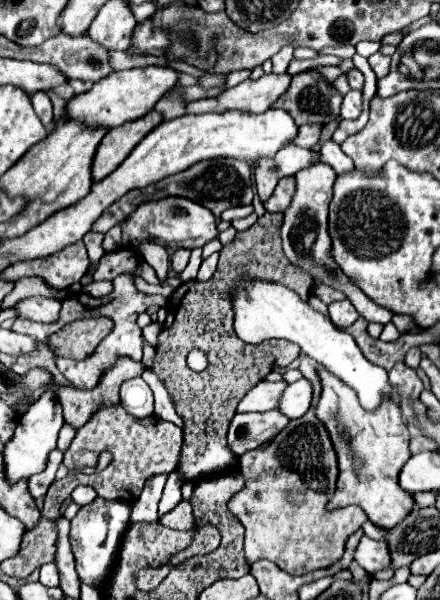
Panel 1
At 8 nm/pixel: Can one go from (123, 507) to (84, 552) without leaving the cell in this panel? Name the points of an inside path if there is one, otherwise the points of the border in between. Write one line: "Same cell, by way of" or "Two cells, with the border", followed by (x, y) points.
Same cell, by way of (106, 552)

